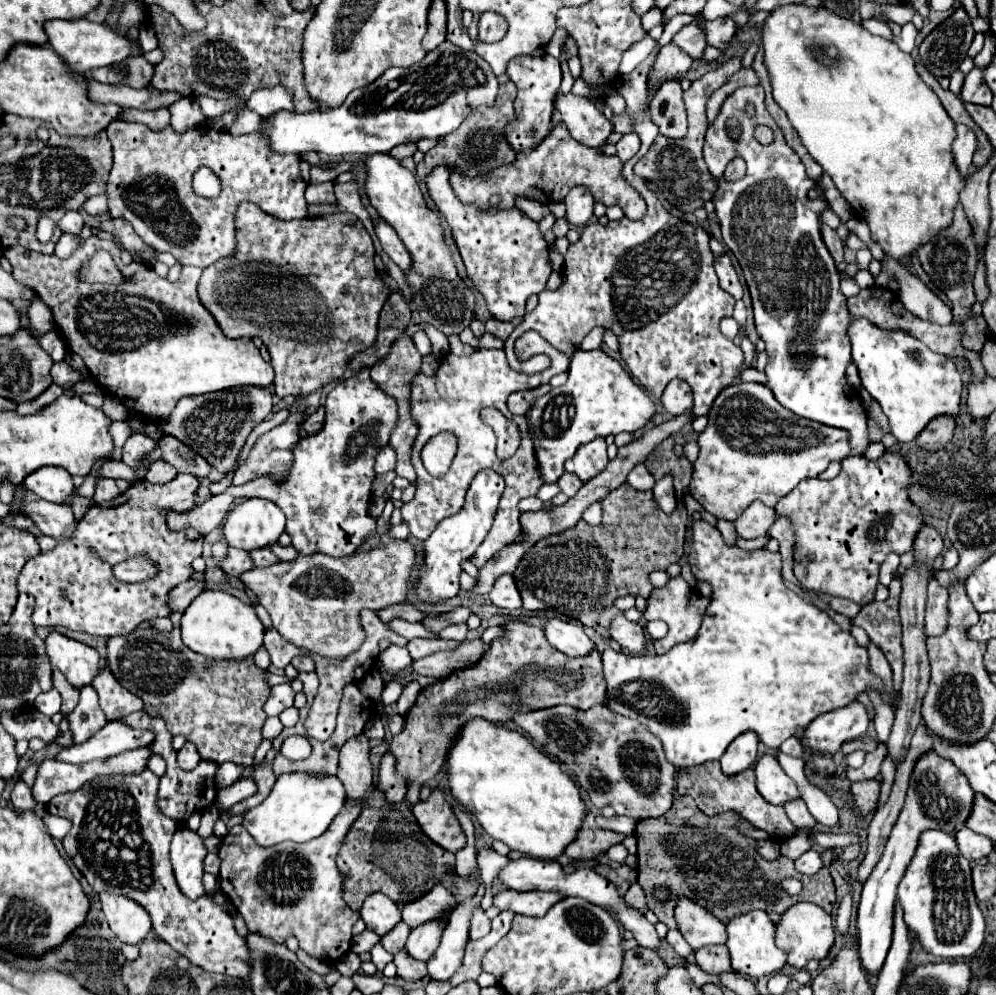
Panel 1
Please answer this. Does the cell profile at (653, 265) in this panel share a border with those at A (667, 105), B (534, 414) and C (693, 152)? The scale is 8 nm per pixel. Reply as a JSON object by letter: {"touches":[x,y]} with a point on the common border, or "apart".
{"A":{"touches":[650,116]},"B":{"touches":[640,385]},"C":{"touches":[641,175]}}

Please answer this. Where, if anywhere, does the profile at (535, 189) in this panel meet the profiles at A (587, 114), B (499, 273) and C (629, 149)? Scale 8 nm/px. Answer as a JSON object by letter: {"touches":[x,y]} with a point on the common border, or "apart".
{"A":{"touches":[576,139]},"B":{"touches":[460,199]},"C":{"touches":[620,159]}}

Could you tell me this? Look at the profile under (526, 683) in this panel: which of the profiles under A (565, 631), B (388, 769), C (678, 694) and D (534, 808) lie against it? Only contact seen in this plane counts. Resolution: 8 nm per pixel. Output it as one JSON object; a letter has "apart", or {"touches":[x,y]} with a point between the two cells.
{"A":{"touches":[561,651]},"B":{"touches":[400,773]},"C":{"touches":[604,678]},"D":{"touches":[464,726]}}

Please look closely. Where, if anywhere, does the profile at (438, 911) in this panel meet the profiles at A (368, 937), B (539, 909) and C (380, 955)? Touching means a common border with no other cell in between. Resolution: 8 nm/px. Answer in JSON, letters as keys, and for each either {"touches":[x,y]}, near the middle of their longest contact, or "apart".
{"A":"apart","B":"apart","C":"apart"}

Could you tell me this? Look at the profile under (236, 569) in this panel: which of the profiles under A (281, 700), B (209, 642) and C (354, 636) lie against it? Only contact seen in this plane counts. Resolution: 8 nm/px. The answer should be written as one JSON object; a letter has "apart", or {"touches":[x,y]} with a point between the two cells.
{"A":"apart","B":"apart","C":{"touches":[245,571]}}

